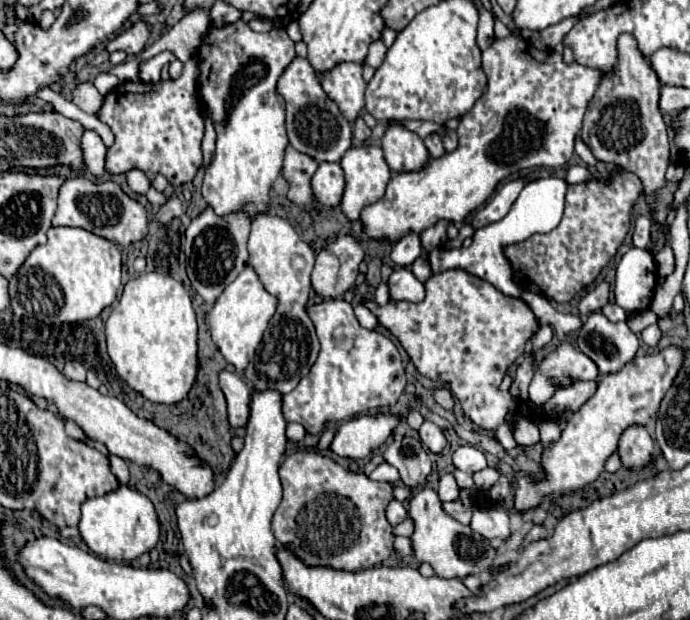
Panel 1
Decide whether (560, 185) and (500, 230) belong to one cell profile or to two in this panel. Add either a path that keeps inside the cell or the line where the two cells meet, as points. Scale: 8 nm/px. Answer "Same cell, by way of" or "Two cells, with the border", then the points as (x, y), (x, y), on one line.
Same cell, by way of (558, 184)

